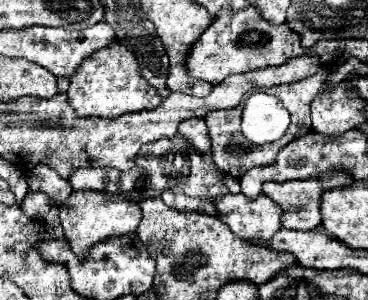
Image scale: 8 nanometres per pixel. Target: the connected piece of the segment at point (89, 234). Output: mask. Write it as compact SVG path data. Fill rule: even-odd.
M72 192L70 198L60 204L60 220L64 228L64 236L68 244L72 246L72 252L80 256L80 260L86 260L90 250L104 242L110 240L112 236L124 236L128 232L136 232L138 222L142 218L140 206L124 200L104 200L104 198L90 198L88 196L100 196L96 192Z

